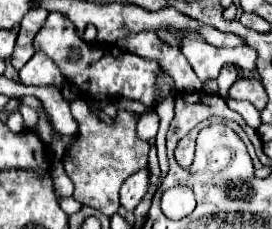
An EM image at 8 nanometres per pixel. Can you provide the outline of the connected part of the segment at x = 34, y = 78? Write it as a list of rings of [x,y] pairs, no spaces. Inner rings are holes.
[[[40,52],[30,58],[30,62],[18,72],[20,82],[26,86],[64,86],[64,76],[52,60],[46,60]]]

